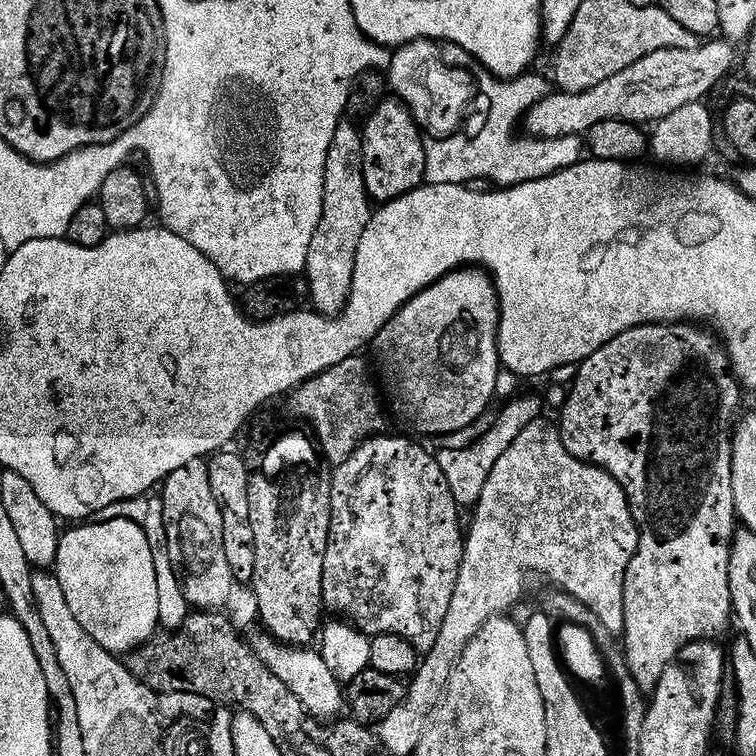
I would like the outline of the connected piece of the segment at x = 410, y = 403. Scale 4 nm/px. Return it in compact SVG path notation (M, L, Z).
M476 266L449 272L406 302L370 345L376 351L375 367L384 375L391 415L401 416L409 433L430 438L462 430L485 415L502 373L499 329L496 282Z

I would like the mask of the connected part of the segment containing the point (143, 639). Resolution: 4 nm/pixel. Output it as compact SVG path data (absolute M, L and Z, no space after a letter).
M116 520L96 524L84 522L63 533L58 546L54 575L62 582L62 590L78 618L82 630L106 651L120 658L137 649L157 635L160 628L158 614L158 574L154 574L154 550L146 538L143 524L132 520Z

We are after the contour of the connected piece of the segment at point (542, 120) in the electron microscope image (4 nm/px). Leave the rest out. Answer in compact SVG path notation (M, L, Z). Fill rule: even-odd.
M709 39L694 50L654 50L646 58L638 58L634 66L626 66L614 78L594 86L585 92L561 92L556 96L537 99L536 105L528 109L522 128L529 137L537 140L553 140L563 136L583 137L598 122L621 120L641 126L652 126L670 118L674 110L682 106L699 104L720 84L720 79L738 64L738 48L727 39Z

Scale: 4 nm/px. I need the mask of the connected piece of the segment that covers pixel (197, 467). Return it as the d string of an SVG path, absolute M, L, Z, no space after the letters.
M203 459L186 462L182 470L174 470L168 479L163 481L162 499L164 501L164 521L166 522L166 538L170 546L170 558L176 563L180 581L189 605L196 610L220 610L232 596L234 581L230 574L230 566L226 562L226 550L222 542L222 508L214 498L214 490L210 490L210 474L208 465Z

